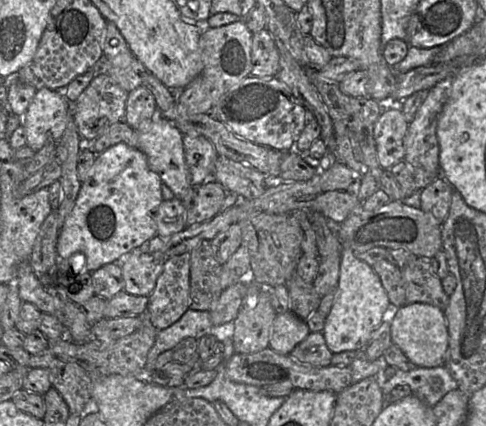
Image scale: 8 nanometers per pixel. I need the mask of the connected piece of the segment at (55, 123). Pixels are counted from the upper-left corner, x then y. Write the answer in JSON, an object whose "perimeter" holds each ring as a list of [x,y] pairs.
{"perimeter":[[[36,91],[22,123],[27,146],[35,153],[46,144],[58,144],[71,119],[69,104],[62,91]]]}

